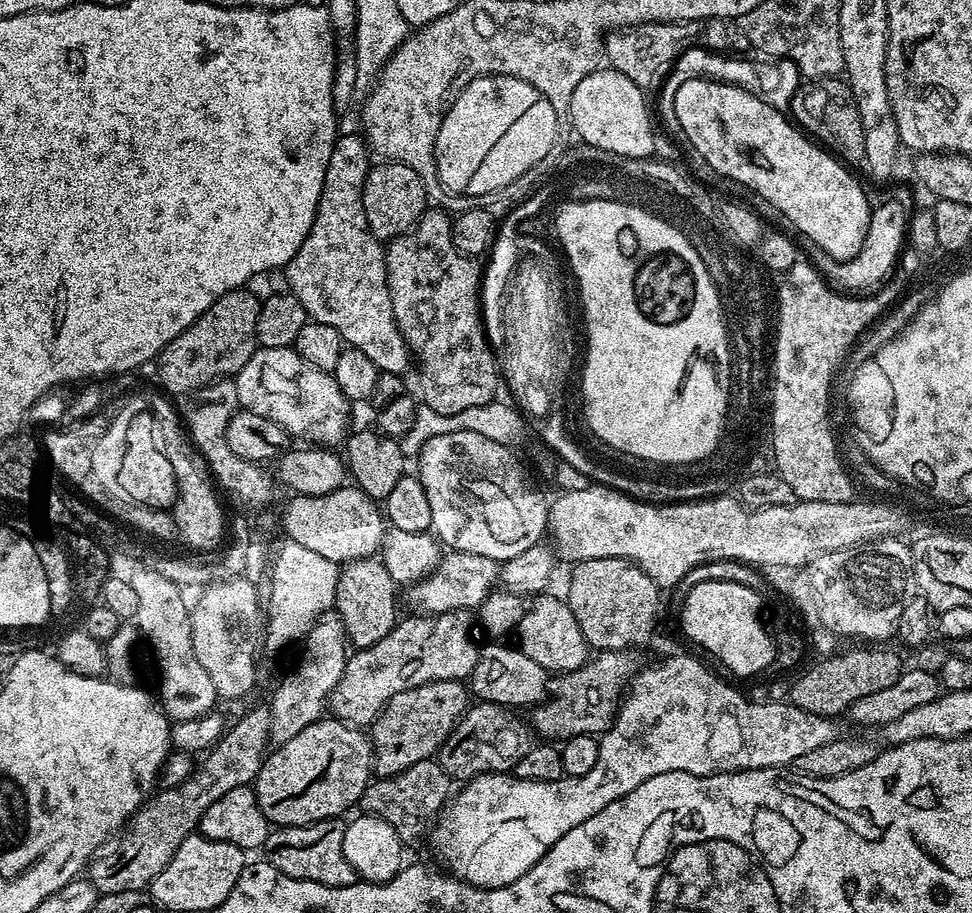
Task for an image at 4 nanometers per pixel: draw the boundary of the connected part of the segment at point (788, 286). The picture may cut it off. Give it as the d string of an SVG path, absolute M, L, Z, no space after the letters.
M797 259L793 263L792 267L787 272L783 273L780 286L776 292L778 297L783 301L783 307L781 308L781 327L780 327L780 345L779 345L779 388L776 390L776 429L774 431L774 460L775 471L785 480L790 486L790 490L796 495L797 501L803 502L805 500L813 500L814 502L838 502L839 504L849 503L853 499L852 496L852 482L854 484L853 477L850 475L849 469L846 467L845 461L842 459L842 452L836 449L836 440L832 437L834 428L829 423L829 405L830 397L828 395L832 392L832 379L836 376L836 371L840 368L840 363L843 360L849 359L850 353L853 351L856 339L863 334L867 333L869 329L873 327L872 323L876 320L876 315L882 311L882 305L876 298L870 298L870 300L860 300L864 298L857 298L852 294L845 294L833 287L831 287L827 280L812 267L811 263L807 259Z

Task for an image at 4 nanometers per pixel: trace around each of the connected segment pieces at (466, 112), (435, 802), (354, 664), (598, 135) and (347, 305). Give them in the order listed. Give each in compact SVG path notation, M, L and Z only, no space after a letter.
M480 76L450 106L436 139L436 173L445 192L470 196L470 184L492 150L536 104L549 102L530 82L513 76Z
M439 759L414 762L414 766L398 774L373 779L365 788L359 807L365 813L385 819L397 831L401 843L410 846L418 843L423 836L425 839L430 825L449 799L448 783L450 783L448 771L440 765Z
M460 609L450 610L449 612L434 612L431 614L408 614L405 618L397 619L396 625L390 630L390 634L386 634L386 638L382 638L378 642L374 642L374 646L366 646L365 648L353 651L347 662L344 664L342 676L338 678L338 682L332 687L332 695L330 697L330 712L337 720L342 720L346 724L353 726L368 726L375 721L376 717L380 715L380 711L384 708L384 704L390 699L394 698L394 694L398 694L402 690L410 690L422 686L430 680L459 680L461 682L467 681L471 677L474 666L476 665L476 653L478 651L478 644L472 641L472 624L474 628L474 616L471 611Z
M600 66L574 86L568 116L583 143L630 158L648 158L656 152L656 132L644 96L645 89L634 86L626 74L611 66Z
M341 135L336 141L334 150L330 154L330 166L326 170L326 182L322 186L322 198L318 202L318 210L314 222L310 226L310 234L302 242L302 246L297 250L296 257L286 265L286 275L288 277L288 292L298 298L298 302L302 302L302 306L308 311L312 320L322 322L326 326L334 326L334 330L338 330L338 334L344 340L345 345L362 350L362 354L366 354L366 358L370 358L370 362L374 362L374 366L378 366L381 372L394 372L397 374L407 373L408 363L413 363L414 357L408 350L408 343L405 342L404 336L398 330L396 319L394 318L394 306L390 298L390 290L388 289L388 274L386 272L386 262L384 254L385 245L381 241L374 238L374 234L370 230L370 226L366 222L366 210L362 206L362 194L364 193L364 183L368 177L368 169L370 167L370 149L359 135L344 136Z

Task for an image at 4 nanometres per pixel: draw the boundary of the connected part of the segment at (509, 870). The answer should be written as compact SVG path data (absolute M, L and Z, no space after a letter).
M516 816L516 820L500 820L500 824L484 824L484 840L480 840L464 860L456 860L450 870L454 876L467 878L471 884L501 888L532 869L553 844L553 840L544 840L540 832L532 832L528 820L520 820L520 816Z

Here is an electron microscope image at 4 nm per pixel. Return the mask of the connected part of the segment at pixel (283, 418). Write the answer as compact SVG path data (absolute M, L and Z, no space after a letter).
M257 347L250 362L246 362L246 366L242 366L242 370L234 378L234 383L243 411L270 418L270 422L282 426L297 441L336 450L350 435L350 401L344 397L342 390L338 390L335 375L310 366L310 362L298 355L295 347Z

